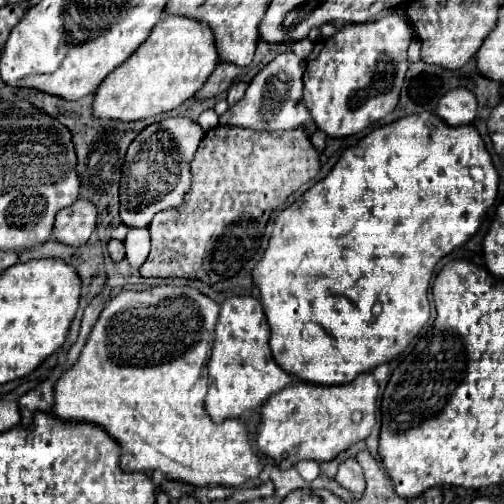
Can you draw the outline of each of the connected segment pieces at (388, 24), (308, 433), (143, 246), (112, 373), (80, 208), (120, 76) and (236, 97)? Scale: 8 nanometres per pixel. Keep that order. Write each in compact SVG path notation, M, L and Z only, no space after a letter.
M391 14L365 24L345 24L335 36L315 44L303 76L303 104L327 136L351 136L391 114L409 66L407 46L413 30L403 16Z
M363 372L349 384L321 386L297 380L273 394L261 408L257 448L275 462L331 460L351 444L365 440L375 426L375 402L379 382L371 372Z
M129 228L129 234L125 238L127 248L127 260L133 268L141 268L141 264L149 256L149 230L145 228Z
M153 286L149 290L137 292L137 290L123 290L119 292L115 298L111 298L105 306L105 310L101 312L97 324L93 326L87 344L79 356L79 360L59 378L59 382L55 384L55 406L53 406L53 414L57 414L57 418L61 420L85 420L85 422L95 422L99 426L103 426L107 432L111 432L111 436L121 444L121 468L123 470L161 470L165 472L171 480L179 480L179 482L187 482L187 484L195 484L195 486L241 486L243 482L257 478L259 472L263 470L261 466L261 456L259 452L255 452L249 434L247 434L247 424L237 420L237 418L229 418L223 420L221 424L215 424L209 414L205 412L205 396L209 390L209 378L207 378L207 362L211 358L211 350L215 344L215 324L217 324L217 316L219 316L221 306L211 300L207 294L199 292L193 286Z
M77 200L75 204L57 212L53 236L69 246L81 246L89 240L97 222L97 206L89 200Z
M165 14L161 22L155 24L149 40L145 40L121 68L115 68L105 82L101 82L93 102L93 114L105 120L115 118L129 122L169 112L203 88L217 62L215 36L207 24L185 16Z
M235 82L235 84L229 88L229 92L227 92L227 102L229 102L229 106L233 106L235 102L239 102L239 100L243 98L245 90L247 90L247 84L245 84L245 82Z

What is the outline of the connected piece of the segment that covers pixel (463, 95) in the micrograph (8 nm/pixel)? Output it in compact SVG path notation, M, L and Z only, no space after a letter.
M467 88L449 90L437 106L437 116L441 116L449 126L471 124L477 114L477 98Z

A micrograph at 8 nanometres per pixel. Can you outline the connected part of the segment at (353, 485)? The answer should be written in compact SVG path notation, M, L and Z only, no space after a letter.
M347 458L345 462L339 464L339 470L337 470L335 480L337 480L343 488L347 488L347 490L351 490L351 492L355 492L355 494L361 494L361 492L365 490L363 472L361 472L361 466L357 464L355 458Z

